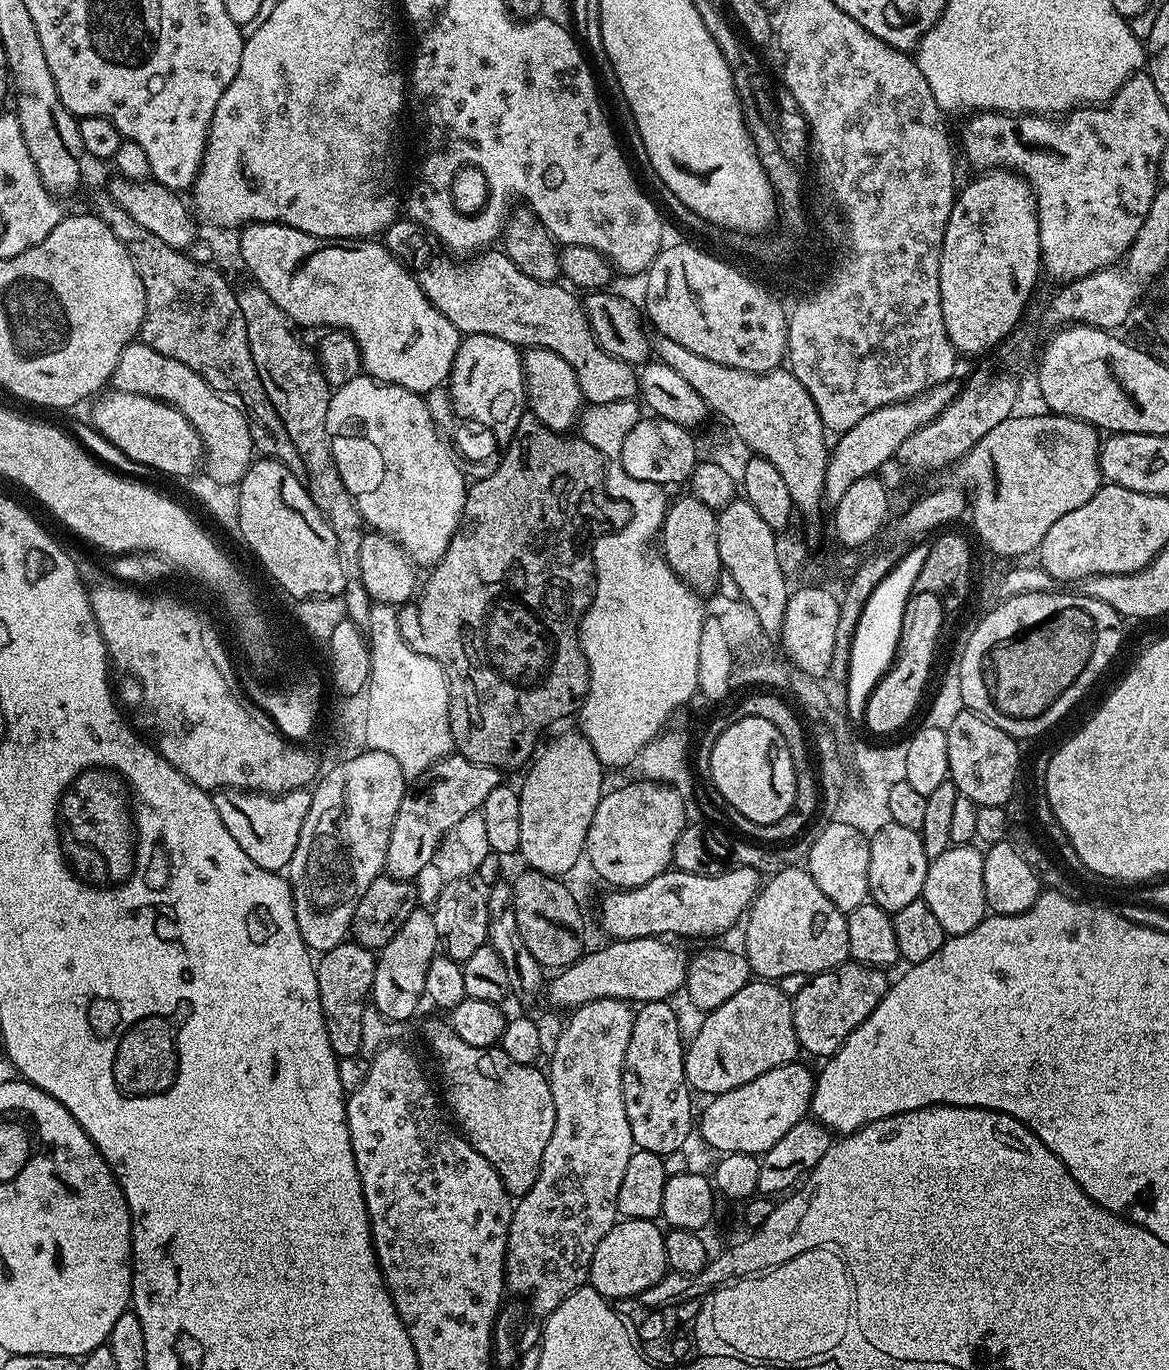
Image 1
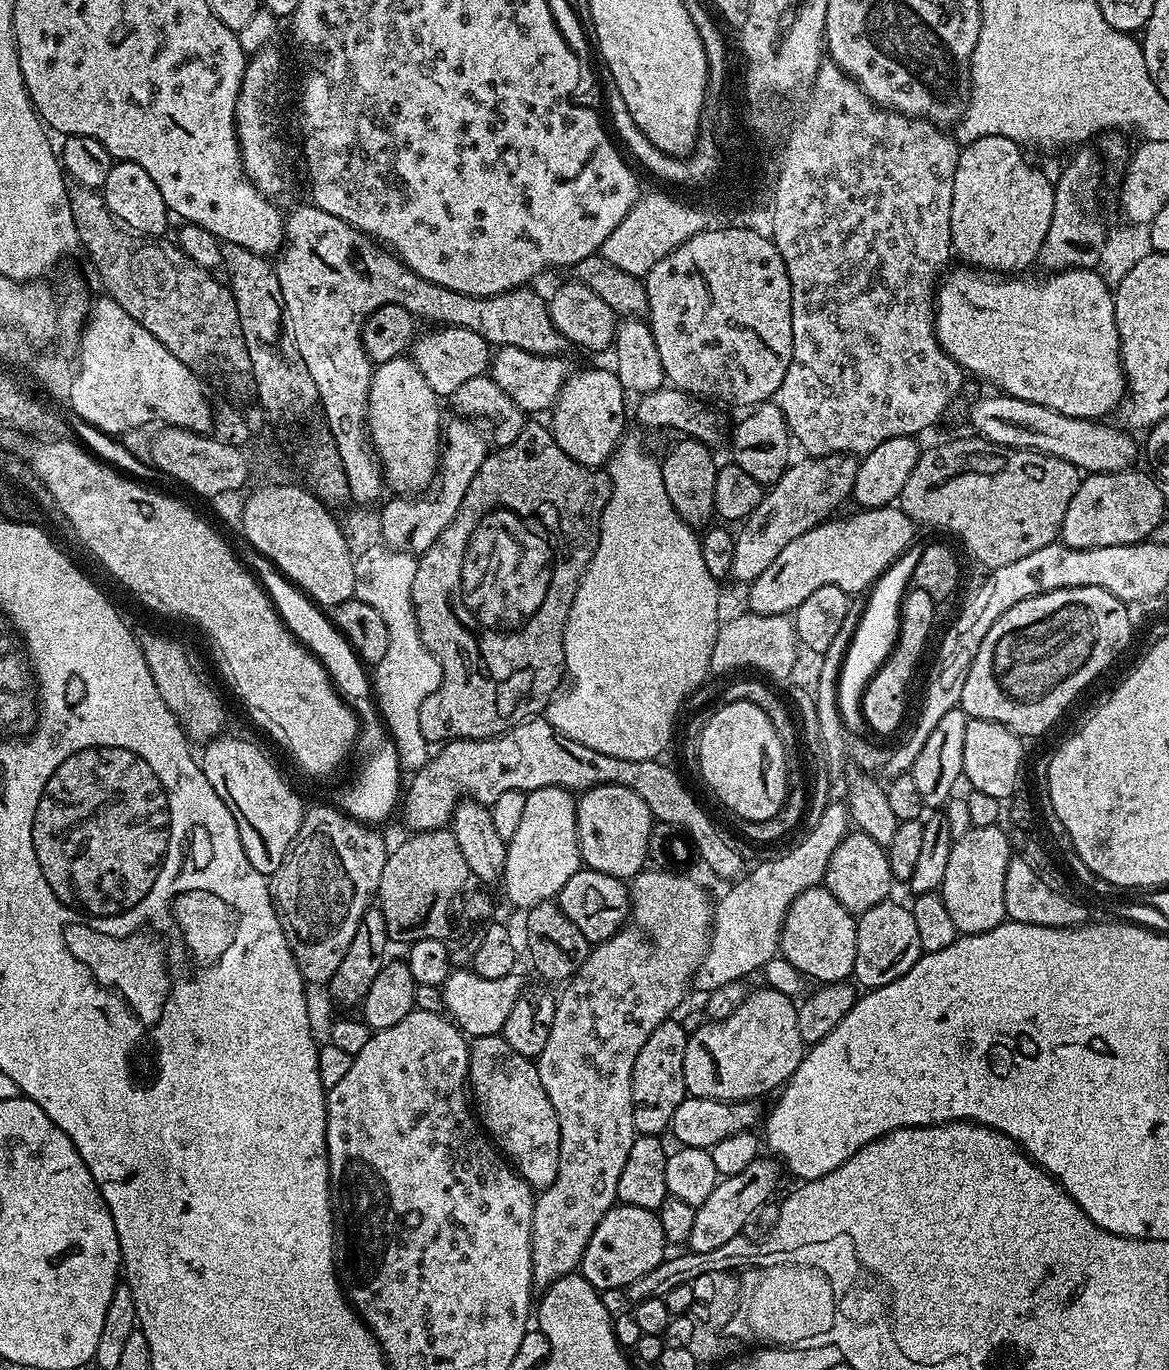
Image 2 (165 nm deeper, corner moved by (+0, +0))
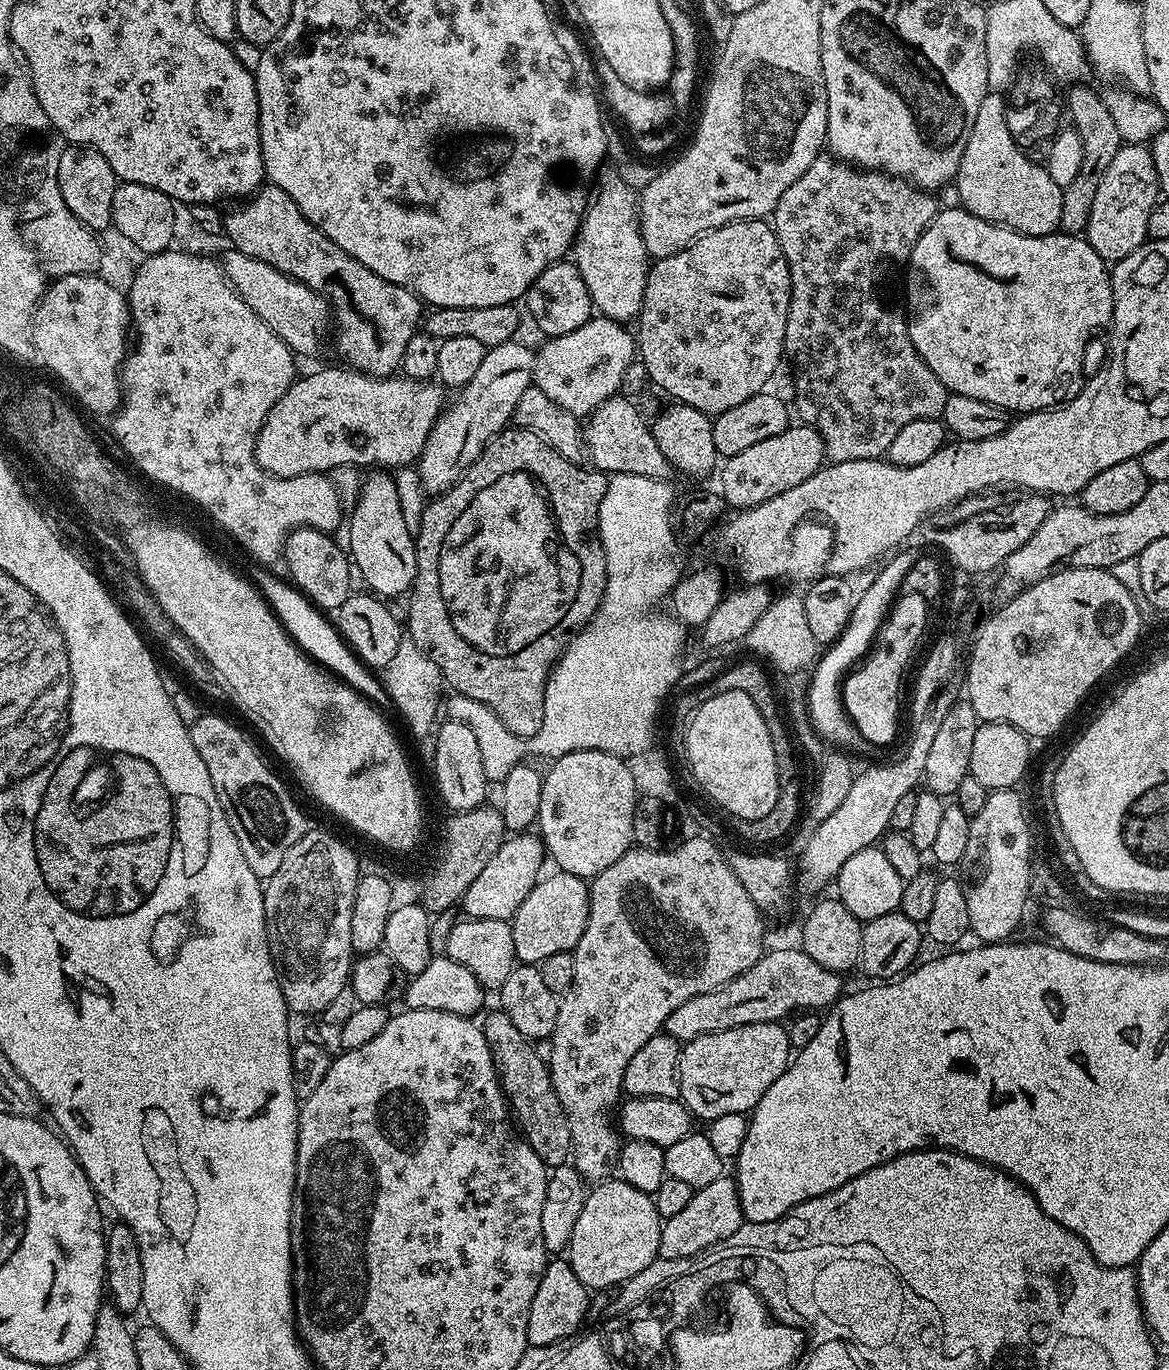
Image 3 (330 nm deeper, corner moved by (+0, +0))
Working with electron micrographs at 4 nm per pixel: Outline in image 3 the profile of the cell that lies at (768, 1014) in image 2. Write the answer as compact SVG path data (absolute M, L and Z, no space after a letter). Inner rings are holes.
M783 1023L747 1024L714 1034L702 1034L680 1049L680 1095L693 1117L707 1122L722 1114L751 1113L756 1103L778 1082L790 1063L788 1029Z

